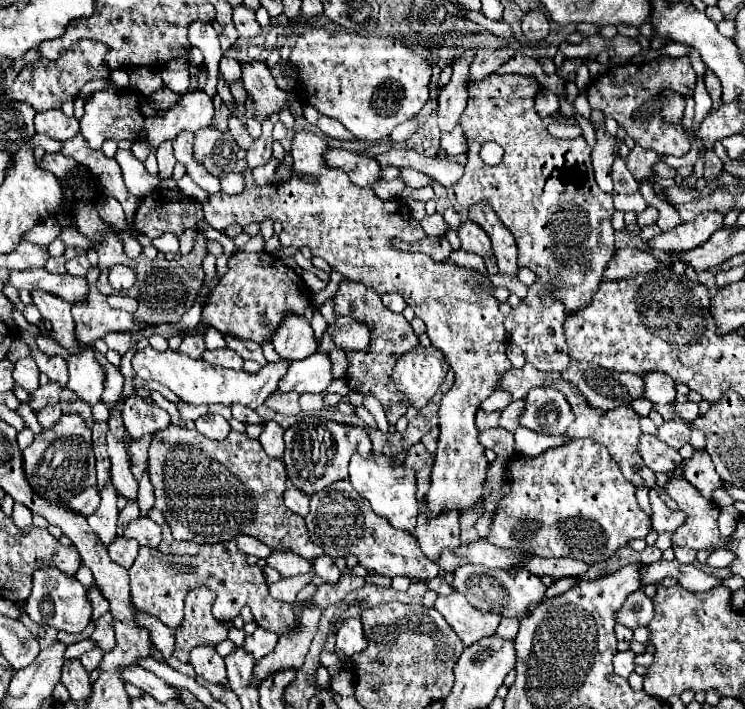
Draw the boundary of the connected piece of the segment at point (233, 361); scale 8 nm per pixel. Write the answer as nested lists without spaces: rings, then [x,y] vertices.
[[[226,347],[214,349],[214,351],[204,351],[202,359],[212,363],[212,365],[220,365],[220,367],[226,367],[226,369],[236,369],[236,371],[240,371],[242,365],[244,365],[242,357],[234,351],[230,351],[230,349],[226,349]]]

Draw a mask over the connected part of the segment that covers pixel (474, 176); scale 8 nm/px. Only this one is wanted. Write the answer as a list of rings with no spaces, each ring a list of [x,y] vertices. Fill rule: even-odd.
[[[516,73],[488,75],[482,81],[470,83],[468,105],[460,117],[460,125],[468,139],[468,161],[464,177],[458,181],[458,185],[454,185],[454,195],[464,209],[478,201],[490,203],[518,243],[518,265],[530,267],[540,283],[560,279],[564,287],[556,289],[554,297],[564,301],[566,313],[572,313],[590,303],[592,293],[602,281],[602,271],[612,259],[612,215],[616,209],[612,195],[602,193],[594,181],[590,161],[592,147],[586,143],[586,139],[556,139],[548,133],[542,117],[536,113],[536,95],[540,89],[542,87],[534,75]],[[488,141],[494,141],[504,149],[504,157],[498,165],[484,165],[480,159],[480,149]]]

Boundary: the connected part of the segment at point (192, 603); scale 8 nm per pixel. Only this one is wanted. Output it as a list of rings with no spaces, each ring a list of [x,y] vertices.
[[[198,587],[186,597],[186,613],[182,625],[176,629],[174,657],[188,663],[190,651],[198,645],[216,647],[228,637],[228,629],[212,615],[214,593],[206,587]]]

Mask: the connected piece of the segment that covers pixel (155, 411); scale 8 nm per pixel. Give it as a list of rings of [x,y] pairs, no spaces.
[[[132,395],[126,399],[122,409],[122,419],[128,437],[140,439],[146,433],[156,433],[170,425],[170,415],[160,409],[154,401],[144,399],[140,395]]]

